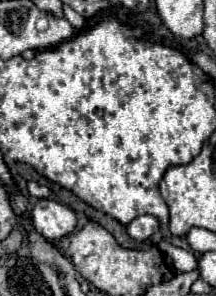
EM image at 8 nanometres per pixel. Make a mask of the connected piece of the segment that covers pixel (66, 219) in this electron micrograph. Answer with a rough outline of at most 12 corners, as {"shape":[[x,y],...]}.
{"shape":[[53,199],[31,209],[35,231],[49,241],[69,235],[75,213]]}

